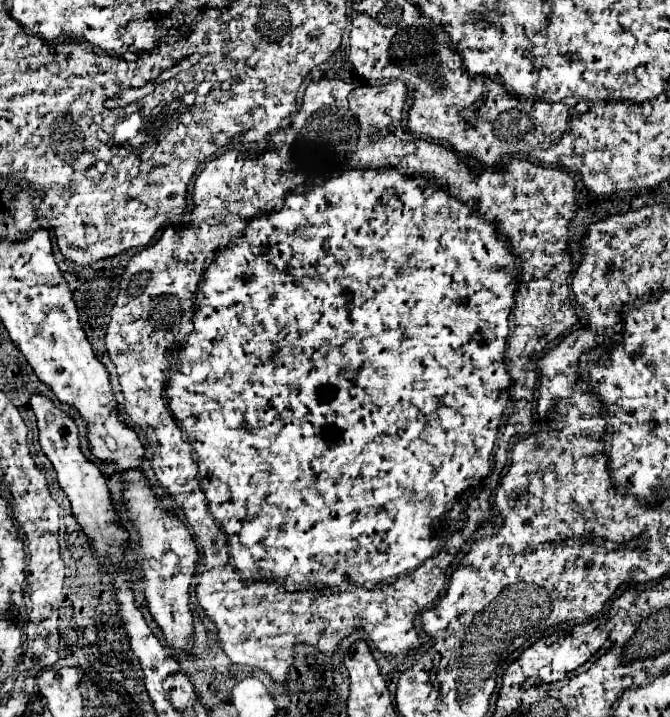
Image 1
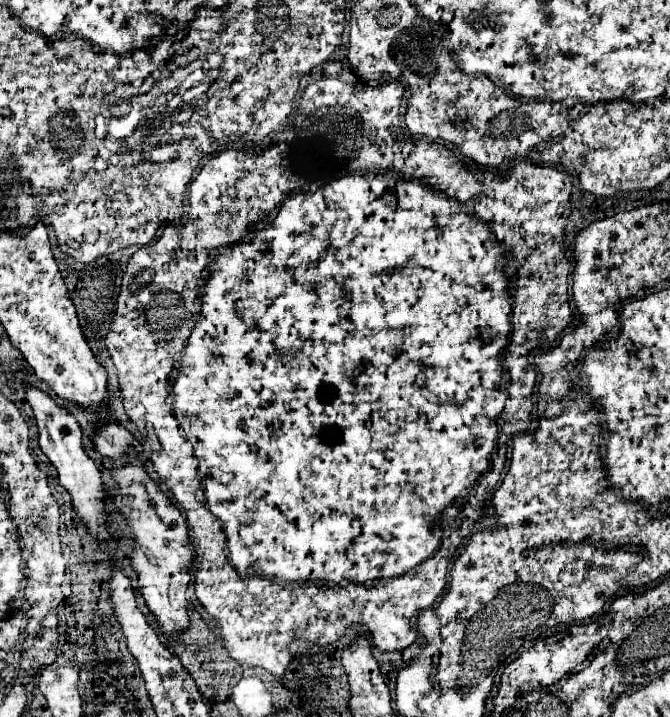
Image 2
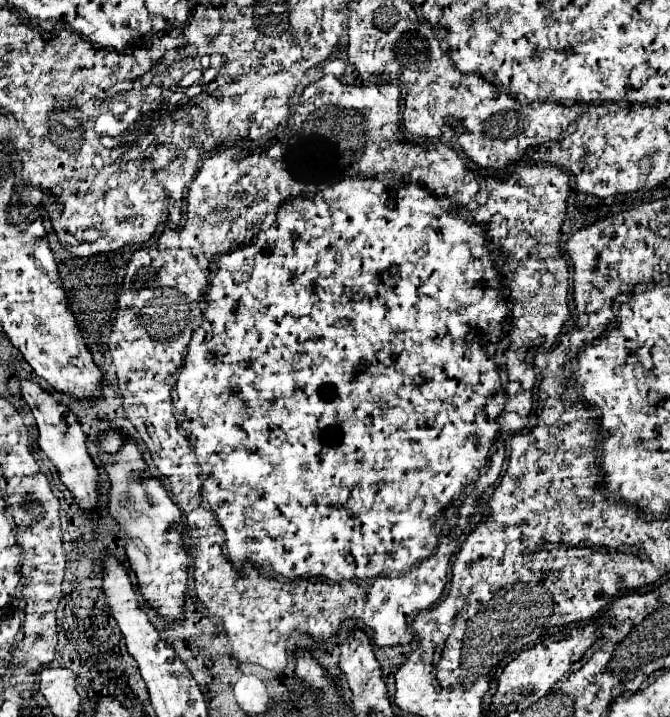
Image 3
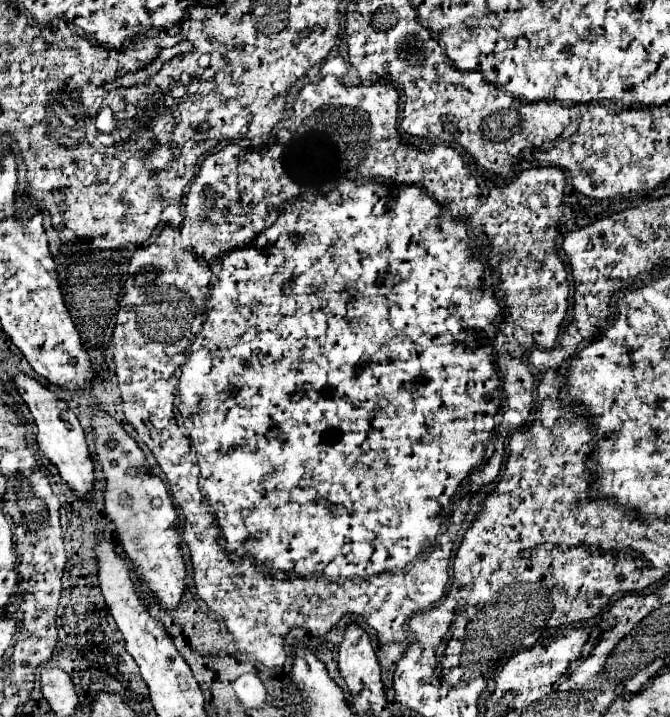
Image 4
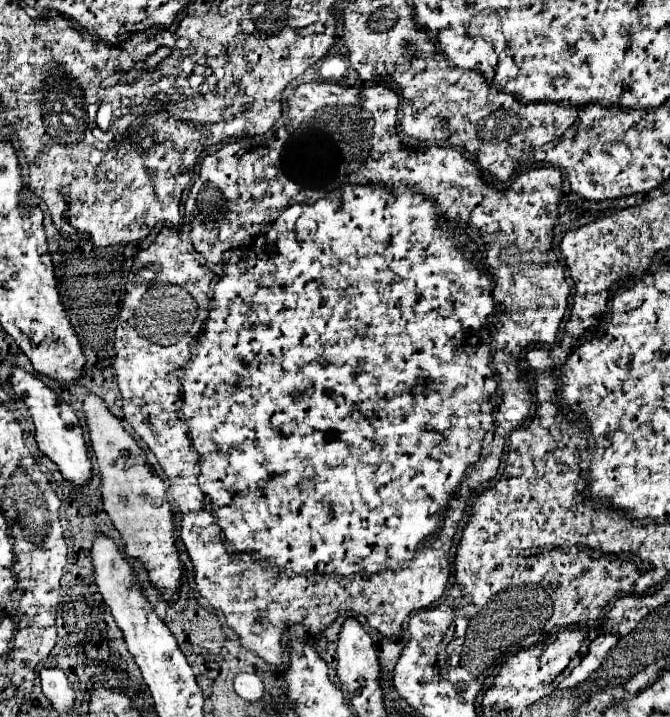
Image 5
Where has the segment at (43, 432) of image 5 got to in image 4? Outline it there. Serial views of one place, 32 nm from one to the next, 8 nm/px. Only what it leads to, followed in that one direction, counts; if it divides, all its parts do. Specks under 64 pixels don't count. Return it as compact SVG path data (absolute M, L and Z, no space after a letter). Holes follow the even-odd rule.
M26 374L16 376L16 388L18 388L18 394L24 398L24 402L28 404L28 408L34 416L34 422L38 426L38 446L40 446L40 450L58 468L62 480L74 490L74 494L80 500L88 500L92 496L96 476L94 476L92 458L90 458L88 448L86 448L84 430L82 430L76 414L66 406L66 402L56 400L56 396L48 388L44 388L40 382L36 382L34 378L30 378Z

